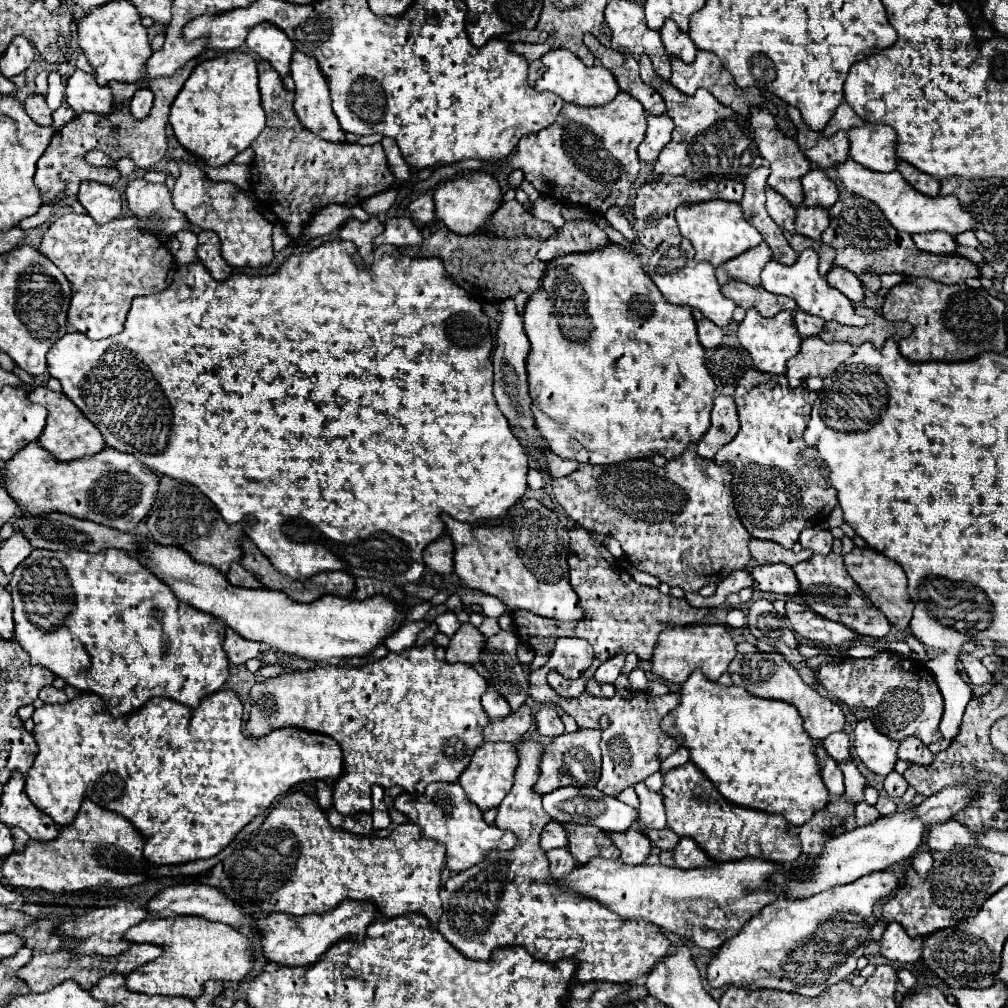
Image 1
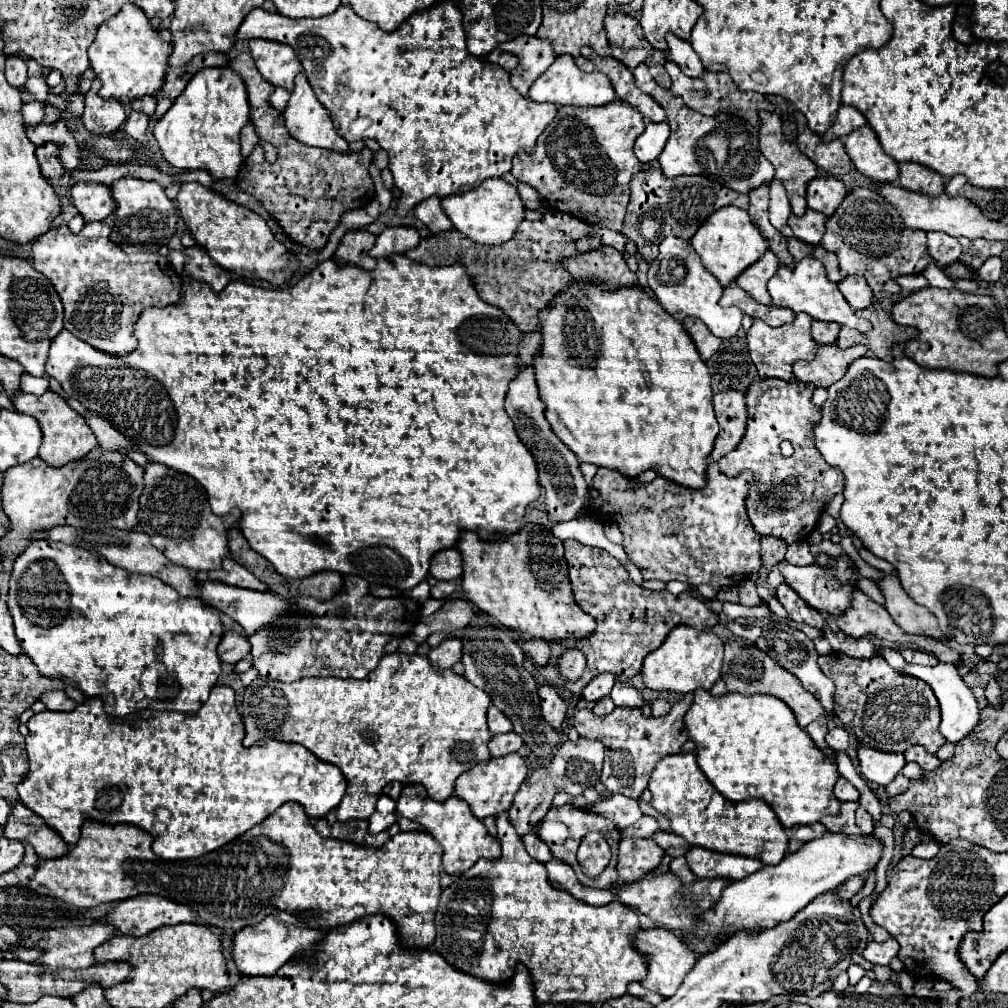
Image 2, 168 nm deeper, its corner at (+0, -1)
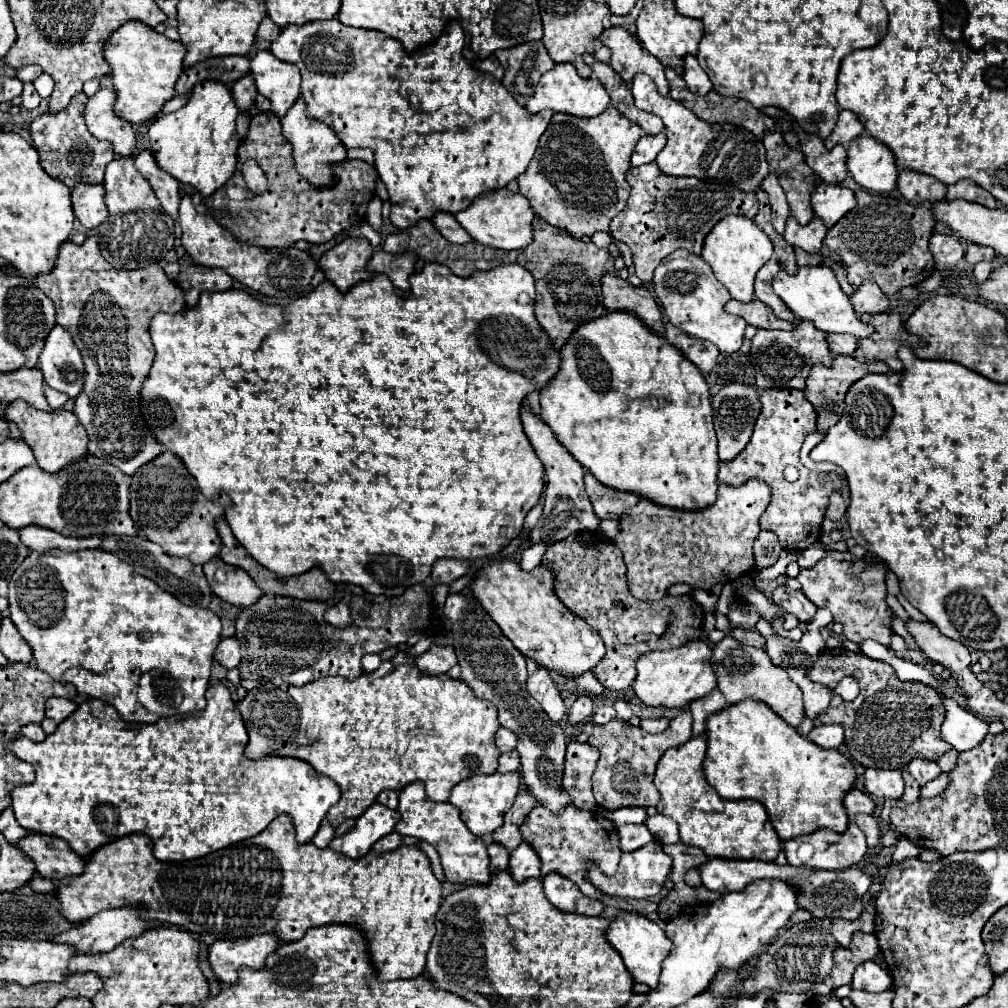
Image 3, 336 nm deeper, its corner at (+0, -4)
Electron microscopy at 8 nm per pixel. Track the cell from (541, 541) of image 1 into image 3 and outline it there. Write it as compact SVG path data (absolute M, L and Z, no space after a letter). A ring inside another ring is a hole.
M511 559L495 561L477 573L473 595L521 655L531 657L549 671L579 677L593 671L605 655L605 645L597 631L557 599L553 591L553 573L543 565L527 573Z

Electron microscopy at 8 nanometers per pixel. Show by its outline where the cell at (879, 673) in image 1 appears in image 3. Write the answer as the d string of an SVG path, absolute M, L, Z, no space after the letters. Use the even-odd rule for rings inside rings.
M841 647L821 651L819 659L807 669L811 681L829 689L835 689L845 675L859 681L859 697L851 703L843 701L839 695L831 697L829 707L817 719L821 723L837 723L845 729L845 745L857 763L873 769L901 769L909 765L909 759L921 757L937 761L951 749L949 743L941 739L945 705L943 697L933 687L917 681L899 681L891 665Z

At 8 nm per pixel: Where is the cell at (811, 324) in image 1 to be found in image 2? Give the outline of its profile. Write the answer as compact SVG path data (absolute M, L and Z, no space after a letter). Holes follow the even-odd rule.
M813 320L811 322L811 336L817 344L833 344L837 340L839 334L839 324L829 324L829 322L821 322L821 320Z

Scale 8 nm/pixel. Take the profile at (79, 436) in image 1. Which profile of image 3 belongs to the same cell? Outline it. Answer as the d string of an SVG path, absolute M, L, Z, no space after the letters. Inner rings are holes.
M13 401L5 409L5 419L13 421L19 427L21 439L33 449L37 465L47 473L57 473L65 465L77 461L77 459L83 459L87 455L87 433L81 427L81 423L77 421L77 417L65 409L47 413L47 411L39 411L39 409L31 407L25 401Z

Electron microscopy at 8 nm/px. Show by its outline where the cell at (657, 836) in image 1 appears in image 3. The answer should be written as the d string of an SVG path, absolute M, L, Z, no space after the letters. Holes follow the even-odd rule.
M675 843L675 845L665 845L665 853L673 857L673 871L671 871L671 881L675 883L675 887L683 887L683 877L689 869L693 867L701 867L705 861L709 861L709 857L697 849L697 847L689 847L685 843Z

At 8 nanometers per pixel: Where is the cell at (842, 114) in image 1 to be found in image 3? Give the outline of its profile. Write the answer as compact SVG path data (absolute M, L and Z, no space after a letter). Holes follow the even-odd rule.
M841 111L839 113L839 121L831 133L831 141L837 145L849 145L853 139L857 139L861 133L865 131L865 127L861 125L861 121L857 119L857 115L853 111Z

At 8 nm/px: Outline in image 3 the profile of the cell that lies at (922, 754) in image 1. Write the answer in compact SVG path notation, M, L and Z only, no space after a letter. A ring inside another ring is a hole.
M913 759L907 767L907 771L917 779L919 787L925 787L929 781L937 779L941 775L941 769L935 761L927 761L927 759Z

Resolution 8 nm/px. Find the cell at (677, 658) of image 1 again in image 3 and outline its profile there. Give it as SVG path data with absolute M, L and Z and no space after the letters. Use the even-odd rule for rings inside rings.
M693 641L669 651L651 651L639 657L637 677L633 681L635 697L649 707L683 709L691 701L709 695L717 687L715 673L711 669L711 647L705 641Z

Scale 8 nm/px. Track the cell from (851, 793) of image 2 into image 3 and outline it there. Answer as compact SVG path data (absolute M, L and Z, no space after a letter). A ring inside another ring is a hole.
M853 789L847 797L845 797L845 809L847 809L847 813L851 815L851 817L855 817L855 815L859 815L859 813L873 813L873 809L875 809L875 801L867 795L867 793L863 793L863 791L859 791L859 789Z

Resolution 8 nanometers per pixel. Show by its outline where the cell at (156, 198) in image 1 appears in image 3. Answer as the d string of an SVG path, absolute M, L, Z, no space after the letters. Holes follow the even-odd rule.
M117 157L105 167L105 205L109 217L97 227L97 231L85 235L97 235L101 255L117 269L145 269L173 249L175 219L161 211L161 203L155 197L149 181L135 169L133 159Z

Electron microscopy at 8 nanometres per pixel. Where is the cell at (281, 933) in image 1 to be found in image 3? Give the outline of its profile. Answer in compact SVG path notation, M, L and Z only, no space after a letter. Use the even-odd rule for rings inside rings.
M273 935L241 937L235 941L215 941L207 951L207 961L221 983L235 983L239 967L261 969L267 955L271 955L281 943Z

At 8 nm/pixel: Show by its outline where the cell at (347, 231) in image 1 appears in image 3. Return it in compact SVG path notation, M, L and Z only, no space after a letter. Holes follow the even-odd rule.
M347 237L321 255L319 269L325 273L327 281L331 281L341 293L347 293L353 285L373 279L373 275L365 271L373 253L374 249L367 239Z

